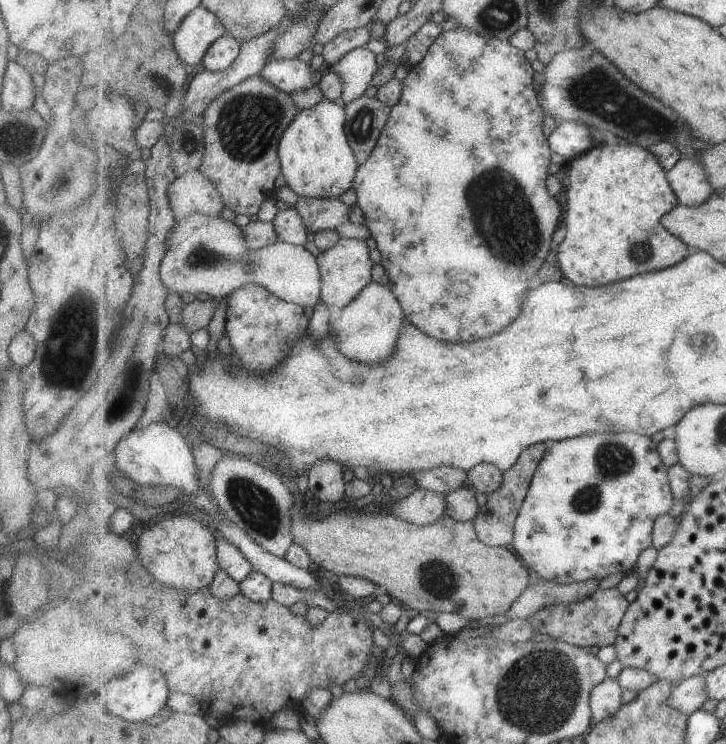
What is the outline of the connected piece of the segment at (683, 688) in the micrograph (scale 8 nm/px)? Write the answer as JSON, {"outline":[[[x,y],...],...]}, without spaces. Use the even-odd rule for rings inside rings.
{"outline":[[[695,675],[682,680],[677,688],[673,688],[669,696],[669,704],[685,714],[695,714],[709,700],[706,675]]]}

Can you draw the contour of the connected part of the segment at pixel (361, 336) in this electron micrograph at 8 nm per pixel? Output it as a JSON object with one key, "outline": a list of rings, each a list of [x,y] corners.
{"outline":[[[375,281],[363,291],[347,308],[341,317],[329,320],[329,331],[336,335],[337,348],[357,362],[383,364],[389,362],[399,346],[401,326],[405,322],[405,312],[395,292],[388,285]]]}

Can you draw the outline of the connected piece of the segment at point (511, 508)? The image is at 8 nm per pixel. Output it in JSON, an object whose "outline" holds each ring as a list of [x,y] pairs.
{"outline":[[[543,442],[543,444],[529,446],[524,453],[521,453],[516,464],[509,470],[504,471],[504,481],[501,488],[495,490],[493,494],[487,495],[486,503],[480,507],[477,516],[473,520],[481,542],[484,542],[487,546],[511,547],[516,538],[516,520],[521,506],[523,506],[525,498],[527,498],[529,488],[531,488],[533,476],[537,472],[537,468],[545,453],[552,446],[553,442],[551,444]]]}

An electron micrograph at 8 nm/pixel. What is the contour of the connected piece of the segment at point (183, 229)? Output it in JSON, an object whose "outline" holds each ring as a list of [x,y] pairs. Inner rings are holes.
{"outline":[[[199,213],[177,222],[175,230],[169,234],[167,252],[161,265],[163,284],[178,294],[205,292],[219,300],[235,294],[245,285],[256,284],[272,290],[281,300],[315,310],[322,301],[322,274],[318,257],[313,256],[304,245],[279,240],[259,250],[251,250],[241,229],[233,220]]]}

